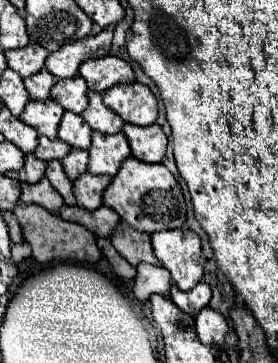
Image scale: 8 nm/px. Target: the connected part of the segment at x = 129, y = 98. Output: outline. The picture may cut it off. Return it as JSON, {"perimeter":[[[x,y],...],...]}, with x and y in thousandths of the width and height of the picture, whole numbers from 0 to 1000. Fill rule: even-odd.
{"perimeter":[[[514,229],[414,234],[371,256],[371,284],[478,344],[550,344],[565,333],[565,273]]]}

